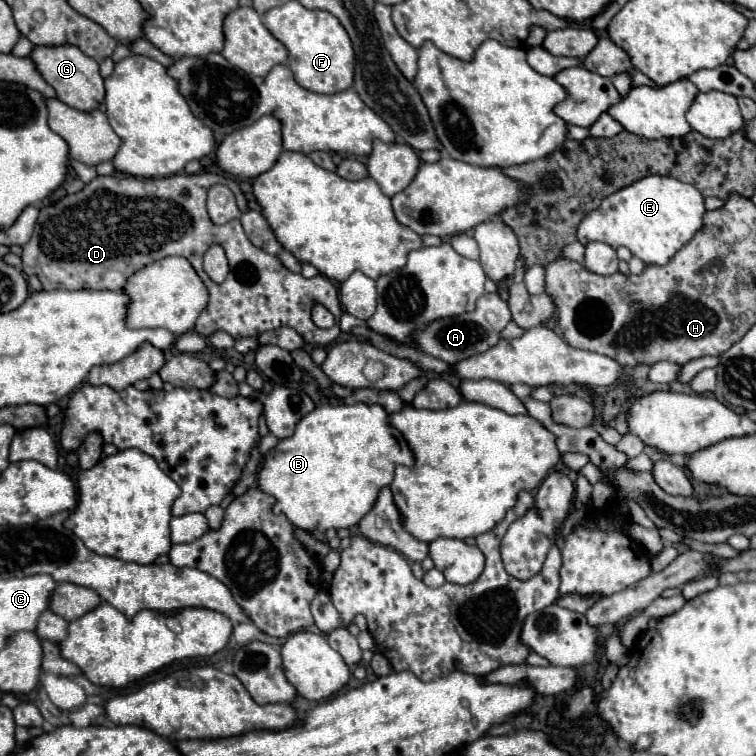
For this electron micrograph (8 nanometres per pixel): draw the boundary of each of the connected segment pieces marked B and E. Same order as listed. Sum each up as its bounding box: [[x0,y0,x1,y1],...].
[[258,403,412,531],[578,175,704,265]]

